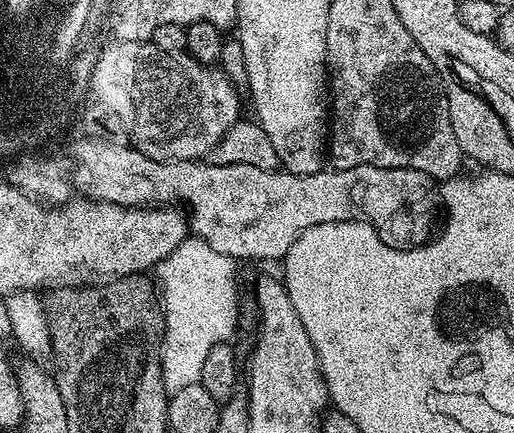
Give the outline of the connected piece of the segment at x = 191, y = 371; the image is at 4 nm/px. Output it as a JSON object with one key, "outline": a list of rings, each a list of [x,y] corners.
{"outline":[[[189,235],[155,268],[155,283],[159,288],[159,303],[163,308],[163,334],[159,339],[161,376],[166,392],[172,393],[201,381],[203,357],[220,343],[230,342],[237,325],[236,260],[218,253],[201,238]]]}

